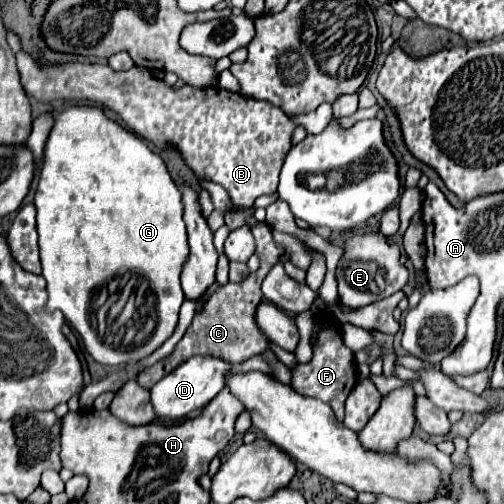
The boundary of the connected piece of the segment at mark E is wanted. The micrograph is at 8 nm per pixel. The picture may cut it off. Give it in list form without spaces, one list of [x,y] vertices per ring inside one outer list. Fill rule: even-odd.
[[[362,235],[348,239],[344,247],[344,259],[338,265],[338,293],[340,301],[348,307],[364,307],[368,303],[390,297],[408,283],[408,269],[398,261],[400,251],[394,243],[388,243],[382,235]]]

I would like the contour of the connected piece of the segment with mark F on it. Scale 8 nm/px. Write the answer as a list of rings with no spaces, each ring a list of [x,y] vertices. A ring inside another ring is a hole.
[[[328,311],[316,313],[314,321],[318,325],[318,335],[314,341],[314,355],[312,355],[310,363],[294,365],[292,387],[302,395],[318,397],[318,399],[326,401],[334,409],[338,421],[342,421],[344,419],[344,401],[358,383],[358,367],[354,361],[354,351],[342,341],[340,323],[336,319],[332,319],[332,315]],[[326,317],[330,317],[330,319],[326,319]]]

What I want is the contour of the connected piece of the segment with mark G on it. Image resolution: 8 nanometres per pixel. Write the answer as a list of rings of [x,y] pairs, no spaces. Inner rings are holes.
[[[90,103],[70,105],[56,117],[52,133],[46,141],[44,163],[34,195],[34,205],[38,209],[42,277],[48,281],[46,309],[60,309],[66,315],[66,319],[74,325],[74,329],[82,335],[86,351],[102,365],[128,365],[156,351],[174,333],[174,327],[178,323],[178,311],[184,301],[180,271],[188,255],[180,191],[172,181],[170,171],[160,153],[154,153],[152,145],[146,139],[134,135],[132,131],[120,127],[116,121],[108,119],[102,107]],[[112,309],[116,309],[118,315],[110,315]],[[90,321],[98,331],[90,327]],[[98,333],[106,343],[118,347],[106,347],[106,343],[98,339]]]

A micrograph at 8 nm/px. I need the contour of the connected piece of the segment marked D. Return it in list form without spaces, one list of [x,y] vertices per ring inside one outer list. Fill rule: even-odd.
[[[196,355],[196,357],[188,359],[186,363],[182,363],[172,373],[168,373],[150,391],[150,395],[152,395],[152,407],[154,407],[154,413],[156,413],[156,421],[170,425],[170,423],[182,421],[188,413],[192,413],[192,411],[208,405],[224,389],[224,373],[228,369],[230,369],[230,365],[226,361]]]

